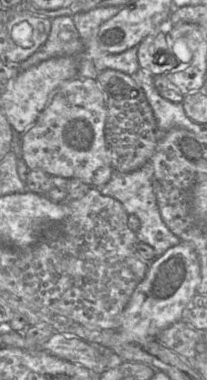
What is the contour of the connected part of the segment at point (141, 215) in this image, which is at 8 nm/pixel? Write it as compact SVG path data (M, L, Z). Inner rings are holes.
M148 161L141 168L130 173L113 171L111 179L97 189L102 195L118 200L128 214L136 215L139 218L140 226L136 231L138 241L150 245L154 248L156 256L161 256L170 247L178 245L181 240L169 230L161 218L152 186L153 174L153 164Z

